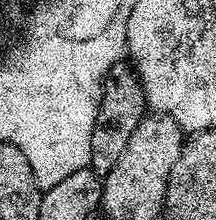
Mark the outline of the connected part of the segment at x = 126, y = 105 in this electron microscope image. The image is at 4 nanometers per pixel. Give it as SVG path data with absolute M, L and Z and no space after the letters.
M121 61L112 64L110 73L106 73L106 81L102 89L102 101L98 105L98 117L94 121L94 133L90 137L91 170L97 173L107 173L118 165L118 157L130 145L130 136L134 129L146 118L144 90L136 70L131 62Z

